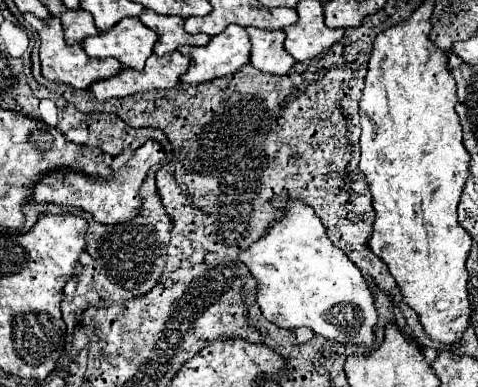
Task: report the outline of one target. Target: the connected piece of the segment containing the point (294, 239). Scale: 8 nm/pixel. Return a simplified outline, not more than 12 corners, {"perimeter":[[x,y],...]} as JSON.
{"perimeter":[[303,202],[241,260],[279,328],[375,342],[367,280]]}

